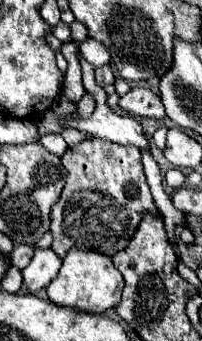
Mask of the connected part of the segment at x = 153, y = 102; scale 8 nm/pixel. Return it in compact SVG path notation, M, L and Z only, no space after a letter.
M135 85L127 95L121 97L119 107L135 117L151 117L151 119L165 119L163 101L145 85Z

